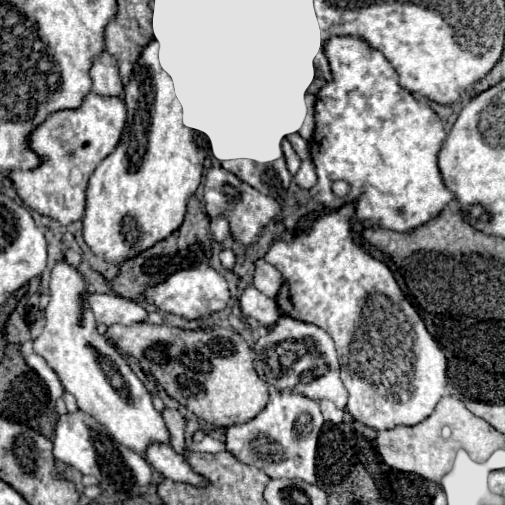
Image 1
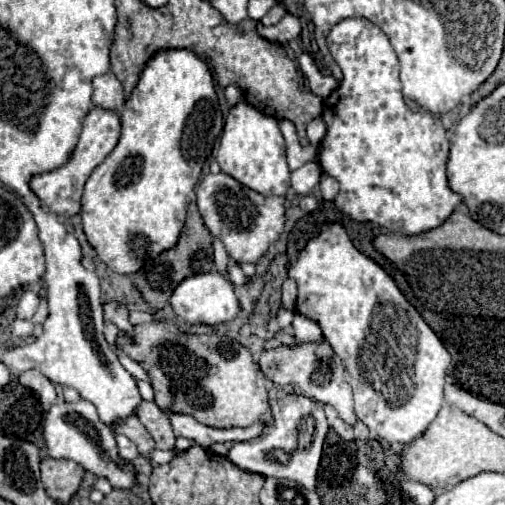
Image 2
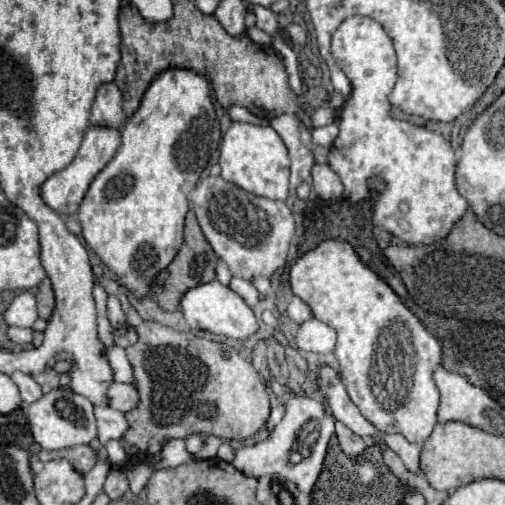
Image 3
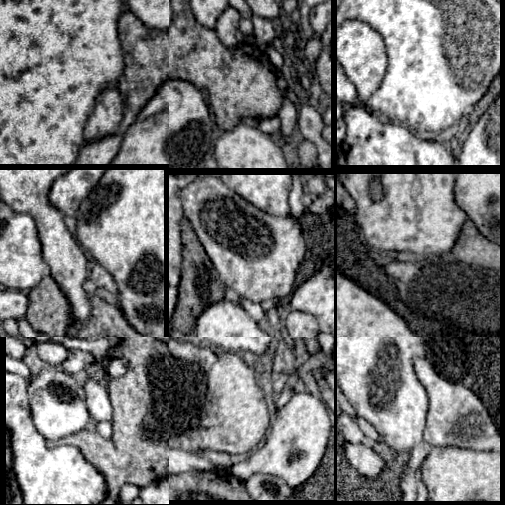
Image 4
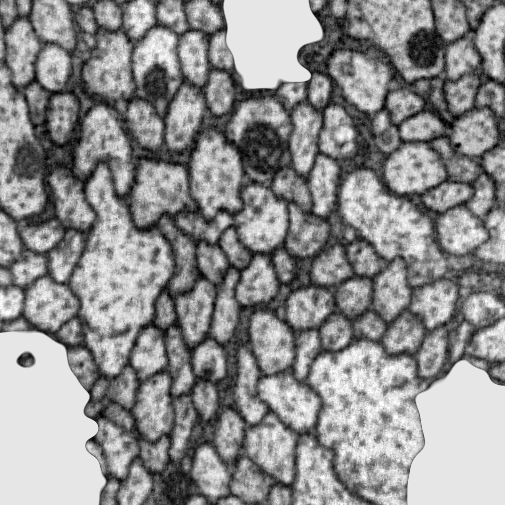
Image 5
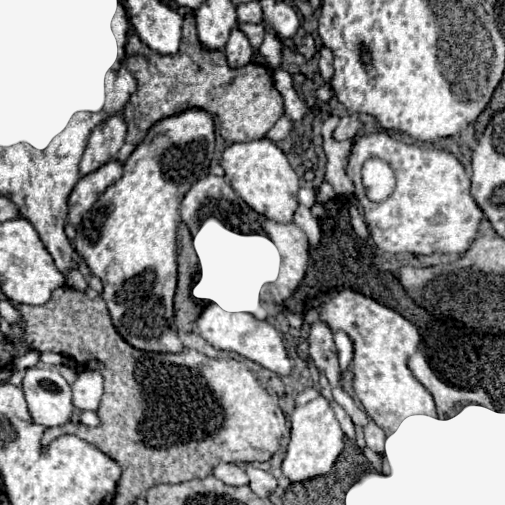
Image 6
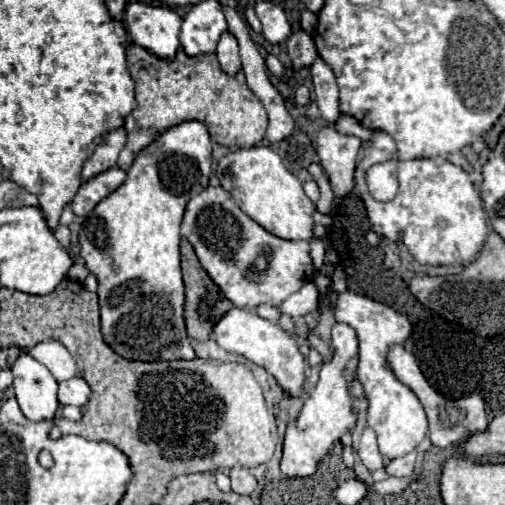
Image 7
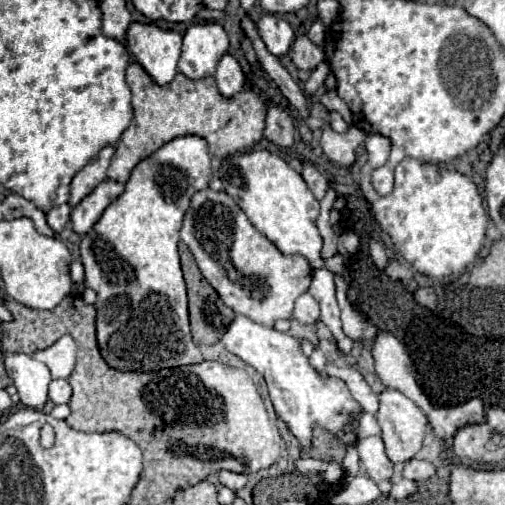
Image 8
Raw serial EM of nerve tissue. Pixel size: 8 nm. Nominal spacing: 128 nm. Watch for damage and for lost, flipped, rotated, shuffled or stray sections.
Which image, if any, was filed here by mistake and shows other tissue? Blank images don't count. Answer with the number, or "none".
5

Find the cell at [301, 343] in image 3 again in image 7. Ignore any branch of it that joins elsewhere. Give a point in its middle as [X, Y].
[327, 415]

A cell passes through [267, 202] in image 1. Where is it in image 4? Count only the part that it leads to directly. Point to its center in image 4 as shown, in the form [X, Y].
[259, 255]

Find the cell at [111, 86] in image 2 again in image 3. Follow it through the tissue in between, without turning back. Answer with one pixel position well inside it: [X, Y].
[107, 111]

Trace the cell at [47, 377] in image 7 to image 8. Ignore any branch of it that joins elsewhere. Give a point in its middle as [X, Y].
[32, 378]

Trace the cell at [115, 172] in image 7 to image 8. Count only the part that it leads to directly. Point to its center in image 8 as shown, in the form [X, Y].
[84, 215]

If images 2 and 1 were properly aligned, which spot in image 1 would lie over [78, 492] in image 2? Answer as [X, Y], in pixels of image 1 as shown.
[77, 487]

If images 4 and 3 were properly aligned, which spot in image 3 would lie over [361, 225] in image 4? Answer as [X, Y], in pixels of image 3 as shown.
[366, 218]

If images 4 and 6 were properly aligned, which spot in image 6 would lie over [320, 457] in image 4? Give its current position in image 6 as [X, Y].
[333, 458]

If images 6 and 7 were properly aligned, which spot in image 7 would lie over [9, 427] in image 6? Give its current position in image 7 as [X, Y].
[8, 434]

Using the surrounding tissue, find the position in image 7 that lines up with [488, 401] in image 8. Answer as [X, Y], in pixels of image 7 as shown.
[487, 403]

